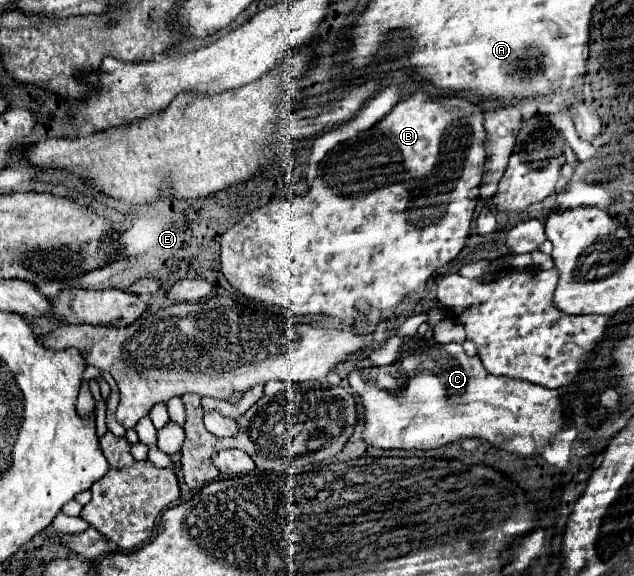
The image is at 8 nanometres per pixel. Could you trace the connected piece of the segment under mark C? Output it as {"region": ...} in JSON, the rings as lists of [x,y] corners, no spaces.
{"region":[[[391,335],[377,351],[357,363],[349,373],[349,385],[365,407],[363,439],[381,449],[435,449],[457,439],[483,437],[499,449],[529,457],[537,453],[537,447],[553,443],[563,431],[565,415],[557,389],[489,375],[481,365],[481,359],[477,355],[467,357],[457,343],[441,345],[419,337],[401,339],[399,335]]]}

